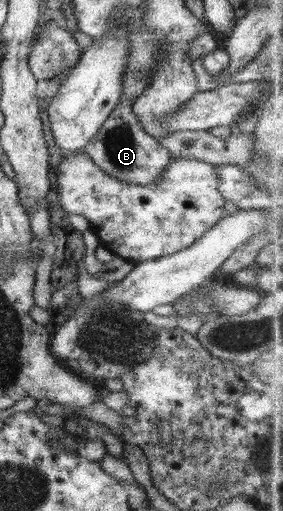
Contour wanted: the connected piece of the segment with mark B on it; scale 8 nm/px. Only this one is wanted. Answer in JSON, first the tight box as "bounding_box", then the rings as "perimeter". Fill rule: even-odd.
{"bounding_box":[84,101,174,186],"perimeter":[[[120,101],[116,112],[118,112],[116,116],[110,116],[104,122],[101,132],[98,132],[97,138],[85,147],[84,153],[96,163],[98,168],[102,168],[106,174],[122,182],[140,184],[140,186],[156,184],[162,178],[162,172],[166,170],[166,166],[174,158],[170,155],[170,151],[161,146],[158,139],[142,131],[137,124],[136,115],[130,110],[130,102],[124,104]]]}

